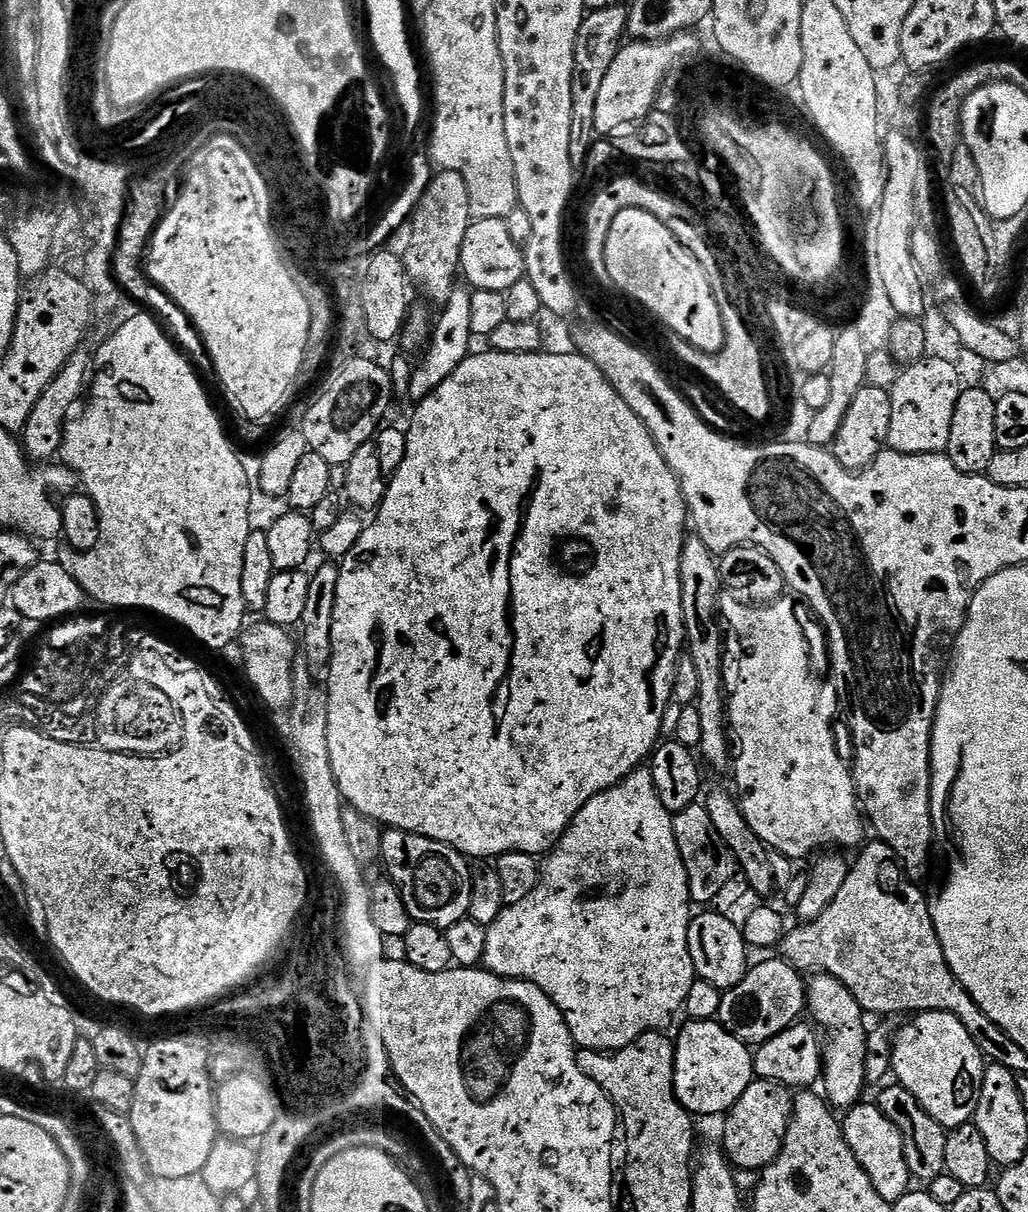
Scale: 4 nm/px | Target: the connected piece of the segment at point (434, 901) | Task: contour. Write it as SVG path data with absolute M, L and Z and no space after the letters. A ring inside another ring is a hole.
M389 828L381 838L381 854L383 867L388 867L387 879L400 891L409 909L420 911L419 919L425 924L433 924L436 928L449 928L454 922L465 919L470 910L470 890L472 889L473 869L468 868L469 861L458 850L446 846L442 842L434 842L430 838L422 838L418 834L403 832L397 828Z

